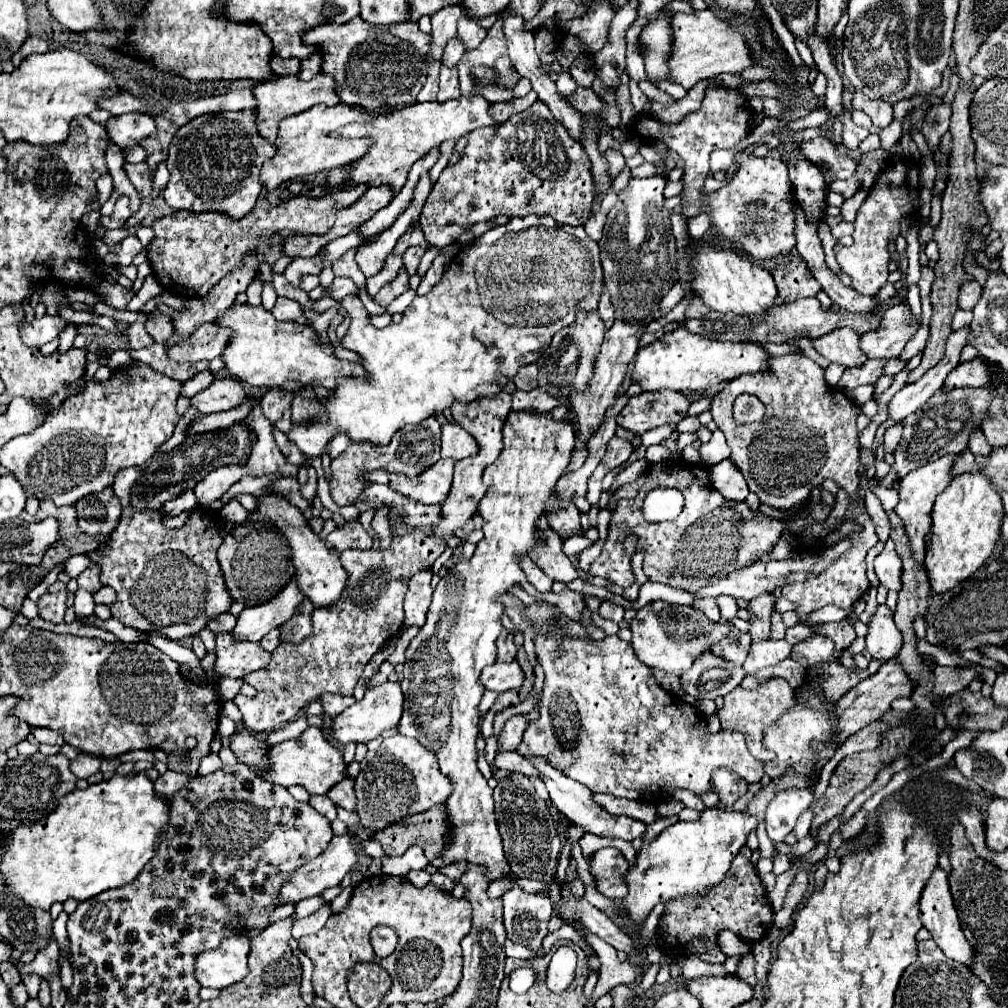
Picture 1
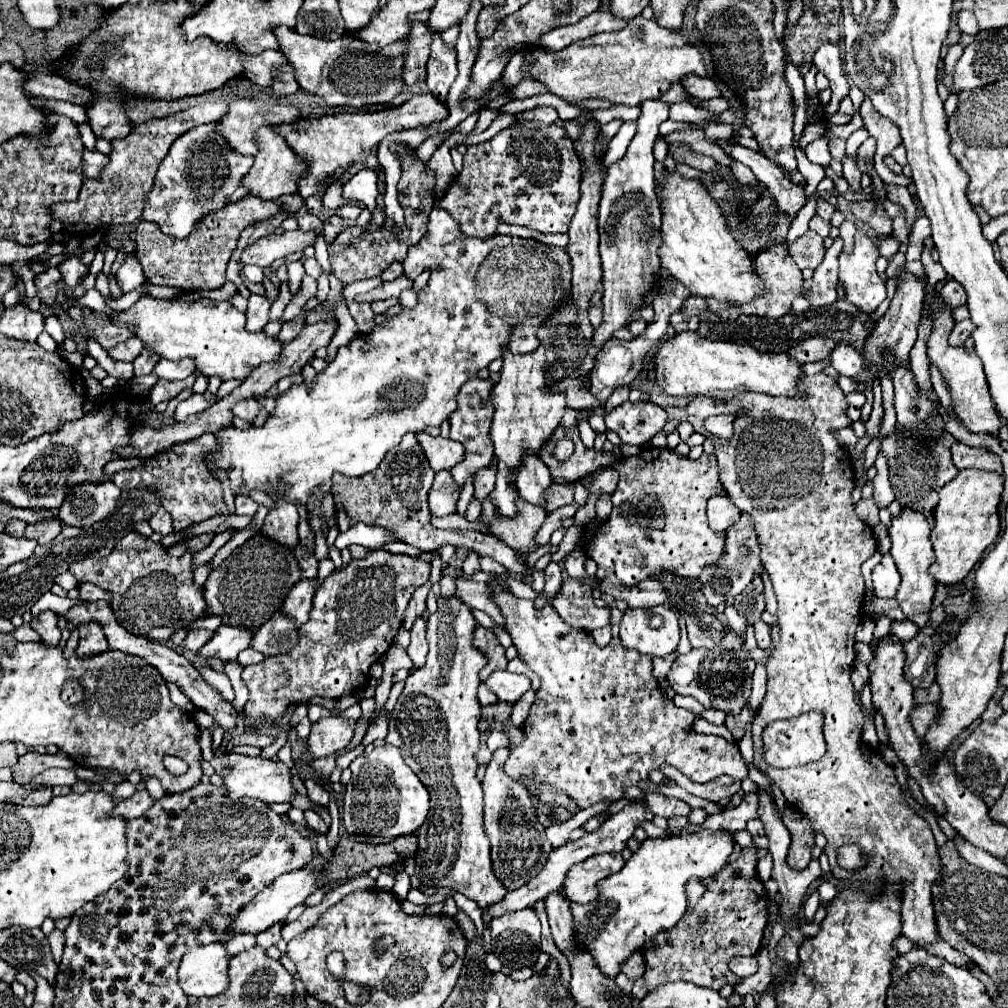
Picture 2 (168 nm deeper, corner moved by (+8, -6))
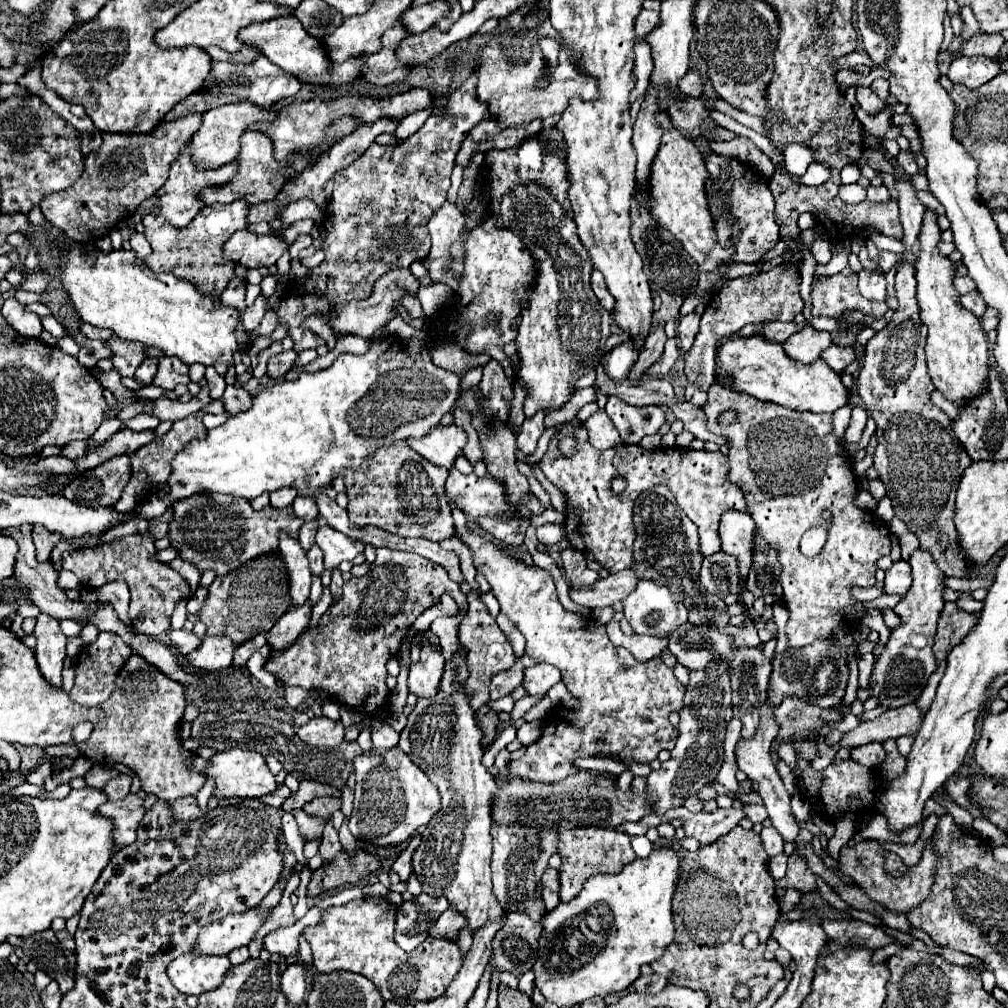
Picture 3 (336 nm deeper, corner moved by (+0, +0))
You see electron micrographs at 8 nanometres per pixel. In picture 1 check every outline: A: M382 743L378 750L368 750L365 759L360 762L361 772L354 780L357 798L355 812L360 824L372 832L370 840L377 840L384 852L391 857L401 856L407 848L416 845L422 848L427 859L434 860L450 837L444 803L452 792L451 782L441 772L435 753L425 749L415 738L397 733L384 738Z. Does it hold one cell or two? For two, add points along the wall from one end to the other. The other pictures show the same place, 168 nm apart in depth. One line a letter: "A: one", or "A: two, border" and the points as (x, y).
A: two, border (443, 803), (438, 803), (425, 811), (408, 815), (372, 833)

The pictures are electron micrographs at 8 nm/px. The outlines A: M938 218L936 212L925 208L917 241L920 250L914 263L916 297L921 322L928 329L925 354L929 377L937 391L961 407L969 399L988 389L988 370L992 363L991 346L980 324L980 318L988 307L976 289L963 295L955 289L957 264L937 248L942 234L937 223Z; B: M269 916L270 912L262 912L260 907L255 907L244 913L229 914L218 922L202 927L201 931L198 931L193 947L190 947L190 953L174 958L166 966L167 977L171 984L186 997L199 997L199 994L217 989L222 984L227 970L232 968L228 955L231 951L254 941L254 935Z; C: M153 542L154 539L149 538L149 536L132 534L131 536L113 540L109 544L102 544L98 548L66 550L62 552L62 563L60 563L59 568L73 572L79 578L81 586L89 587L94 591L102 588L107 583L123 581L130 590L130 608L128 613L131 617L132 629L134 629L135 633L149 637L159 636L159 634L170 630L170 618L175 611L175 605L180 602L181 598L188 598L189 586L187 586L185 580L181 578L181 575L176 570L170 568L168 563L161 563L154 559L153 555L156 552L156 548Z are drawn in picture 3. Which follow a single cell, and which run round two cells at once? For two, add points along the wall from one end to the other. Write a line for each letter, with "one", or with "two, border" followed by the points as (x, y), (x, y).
A: two, border (960, 295), (958, 301), (979, 318)
B: two, border (190, 953), (196, 956), (227, 955)
C: one

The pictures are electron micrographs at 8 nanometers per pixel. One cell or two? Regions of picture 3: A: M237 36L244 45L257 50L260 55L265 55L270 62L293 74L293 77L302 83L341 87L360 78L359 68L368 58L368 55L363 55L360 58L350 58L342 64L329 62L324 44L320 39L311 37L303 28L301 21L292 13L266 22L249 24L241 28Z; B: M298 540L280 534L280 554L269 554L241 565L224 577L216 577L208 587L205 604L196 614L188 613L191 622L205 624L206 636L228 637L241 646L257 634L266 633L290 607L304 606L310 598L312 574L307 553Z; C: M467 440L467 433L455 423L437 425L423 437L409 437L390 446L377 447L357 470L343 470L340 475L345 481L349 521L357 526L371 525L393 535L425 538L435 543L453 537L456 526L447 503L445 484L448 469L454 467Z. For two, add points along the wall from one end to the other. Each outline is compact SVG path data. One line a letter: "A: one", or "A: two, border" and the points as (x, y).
A: one
B: two, border (281, 554), (288, 576), (288, 596), (292, 606)
C: two, border (406, 440), (406, 444), (416, 453), (419, 453), (435, 465), (441, 465), (447, 469)

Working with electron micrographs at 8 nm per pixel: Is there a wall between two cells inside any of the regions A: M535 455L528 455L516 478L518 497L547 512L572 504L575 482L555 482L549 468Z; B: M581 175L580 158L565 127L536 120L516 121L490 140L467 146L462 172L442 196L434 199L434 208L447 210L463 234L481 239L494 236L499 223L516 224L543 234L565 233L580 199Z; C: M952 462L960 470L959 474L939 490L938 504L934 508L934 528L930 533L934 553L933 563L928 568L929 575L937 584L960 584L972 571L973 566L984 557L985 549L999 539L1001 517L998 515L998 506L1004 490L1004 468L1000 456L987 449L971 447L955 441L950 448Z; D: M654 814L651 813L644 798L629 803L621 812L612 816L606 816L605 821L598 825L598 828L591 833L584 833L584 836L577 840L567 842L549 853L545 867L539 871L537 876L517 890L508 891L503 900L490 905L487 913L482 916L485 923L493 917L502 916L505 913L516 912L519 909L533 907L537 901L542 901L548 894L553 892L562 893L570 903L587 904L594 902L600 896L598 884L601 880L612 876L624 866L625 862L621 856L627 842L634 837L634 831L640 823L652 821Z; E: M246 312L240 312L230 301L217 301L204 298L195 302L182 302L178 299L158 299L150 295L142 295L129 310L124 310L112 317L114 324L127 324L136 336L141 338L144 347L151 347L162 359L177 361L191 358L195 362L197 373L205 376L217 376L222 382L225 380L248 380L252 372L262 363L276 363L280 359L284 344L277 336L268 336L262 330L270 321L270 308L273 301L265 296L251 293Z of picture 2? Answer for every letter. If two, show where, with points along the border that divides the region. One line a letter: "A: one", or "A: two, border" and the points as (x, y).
A: two, border (553, 481), (546, 493), (547, 509)
B: one
C: two, border (960, 470), (974, 468), (1001, 474)
D: two, border (620, 853), (614, 851), (597, 853), (575, 863), (566, 872), (561, 891)
E: two, border (245, 312), (247, 317), (245, 327), (251, 332), (261, 331)

